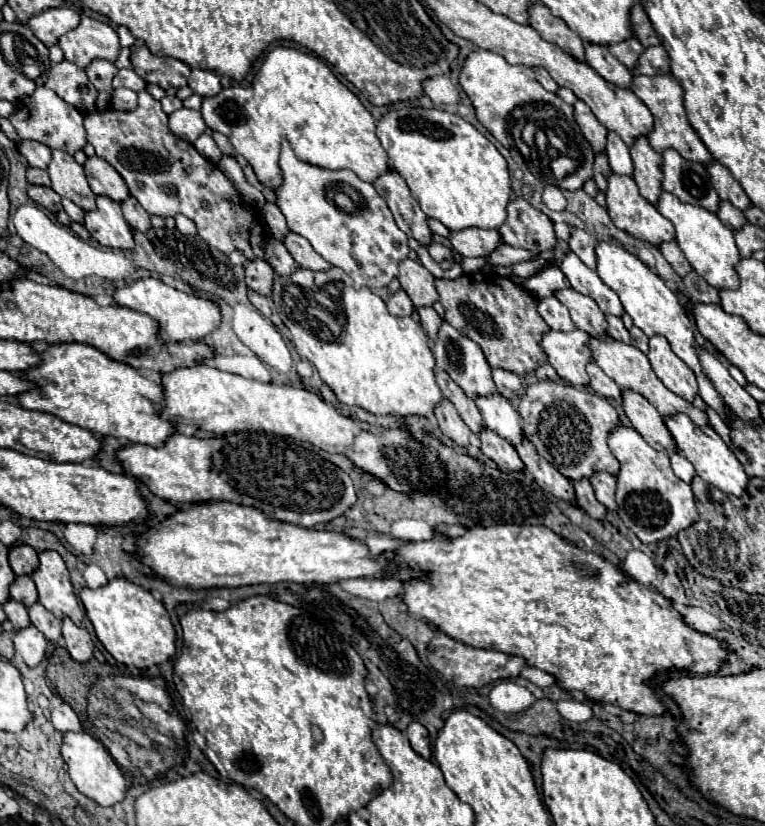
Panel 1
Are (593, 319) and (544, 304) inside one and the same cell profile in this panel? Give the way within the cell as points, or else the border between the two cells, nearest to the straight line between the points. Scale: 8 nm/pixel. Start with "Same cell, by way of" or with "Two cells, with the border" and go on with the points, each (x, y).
Two cells, with the border (555, 296), (569, 310), (571, 319), (573, 319), (573, 323), (575, 323), (576, 328)

